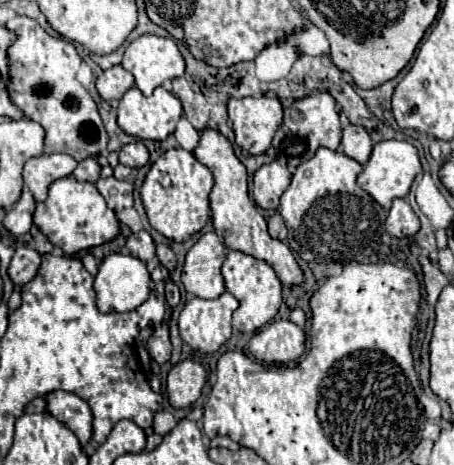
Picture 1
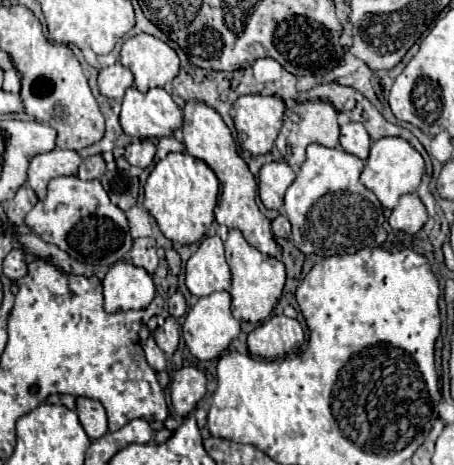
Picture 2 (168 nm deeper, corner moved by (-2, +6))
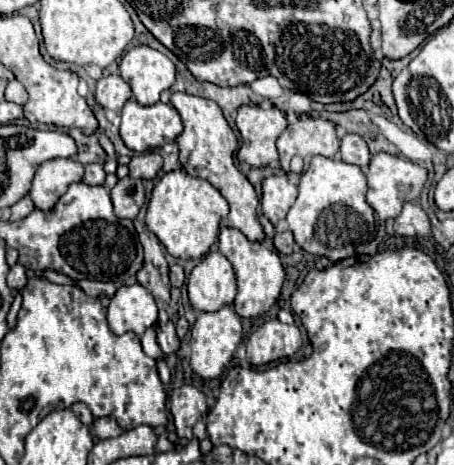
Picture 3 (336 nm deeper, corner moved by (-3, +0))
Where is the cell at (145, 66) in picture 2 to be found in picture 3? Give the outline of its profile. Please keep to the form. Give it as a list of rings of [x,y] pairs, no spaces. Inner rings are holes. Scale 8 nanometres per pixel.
[[[136,46],[122,56],[120,76],[130,84],[138,104],[152,106],[174,84],[174,64],[150,46]]]

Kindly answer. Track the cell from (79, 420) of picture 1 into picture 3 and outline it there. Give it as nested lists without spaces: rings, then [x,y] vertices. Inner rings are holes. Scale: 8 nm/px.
[[[96,418],[94,420],[94,436],[98,436],[100,440],[120,436],[122,432],[124,430],[120,428],[120,424],[114,418]]]

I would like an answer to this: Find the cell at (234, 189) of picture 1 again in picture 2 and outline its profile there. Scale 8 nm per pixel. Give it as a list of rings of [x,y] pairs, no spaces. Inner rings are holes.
[[[185,102],[183,106],[183,144],[187,154],[191,154],[193,158],[199,158],[203,162],[209,164],[209,168],[217,174],[219,184],[221,184],[221,194],[217,200],[217,206],[214,208],[214,216],[219,224],[225,224],[229,230],[239,230],[243,234],[243,238],[255,246],[259,252],[277,258],[281,254],[281,246],[275,242],[275,236],[271,232],[271,222],[267,220],[267,216],[259,210],[257,202],[255,202],[255,178],[251,174],[251,170],[247,168],[245,160],[237,154],[237,146],[235,140],[231,136],[231,130],[225,126],[225,122],[221,120],[221,116],[209,108],[207,104],[201,102]]]

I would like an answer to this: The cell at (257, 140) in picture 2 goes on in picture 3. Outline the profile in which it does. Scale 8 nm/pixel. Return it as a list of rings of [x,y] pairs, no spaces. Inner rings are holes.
[[[240,106],[236,126],[242,134],[238,150],[240,162],[248,162],[252,168],[262,168],[278,160],[276,140],[286,130],[286,118],[278,108]]]

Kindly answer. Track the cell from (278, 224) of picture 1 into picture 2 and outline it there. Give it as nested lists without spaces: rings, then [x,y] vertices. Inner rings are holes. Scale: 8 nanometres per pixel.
[[[279,214],[271,224],[273,224],[273,234],[275,234],[277,238],[289,238],[289,236],[291,236],[291,224],[289,224],[287,216]]]

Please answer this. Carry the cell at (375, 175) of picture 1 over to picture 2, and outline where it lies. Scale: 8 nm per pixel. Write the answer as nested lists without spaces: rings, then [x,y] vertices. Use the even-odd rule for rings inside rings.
[[[381,138],[371,144],[371,154],[365,160],[365,170],[361,172],[361,182],[379,198],[385,208],[395,208],[397,200],[403,194],[415,192],[421,184],[421,176],[425,172],[423,156],[405,140],[405,138]]]

